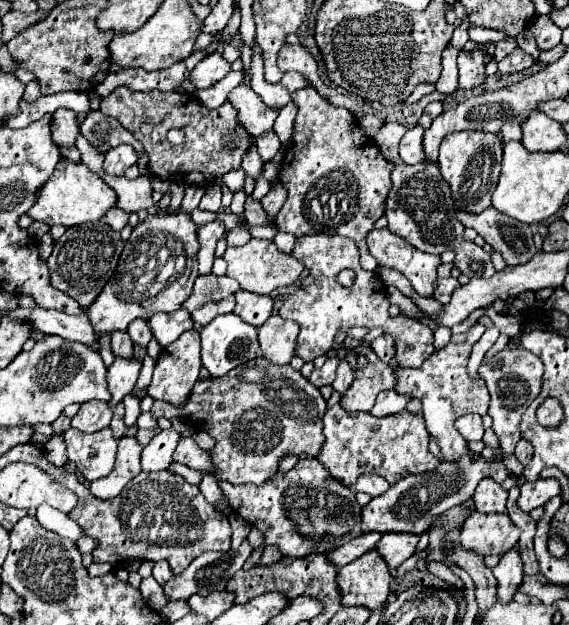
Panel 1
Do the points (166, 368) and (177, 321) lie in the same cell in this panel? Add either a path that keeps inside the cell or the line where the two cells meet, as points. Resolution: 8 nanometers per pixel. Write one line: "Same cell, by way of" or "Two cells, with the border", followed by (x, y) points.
Two cells, with the border (163, 349), (171, 345), (173, 341), (176, 341), (183, 333), (191, 331), (191, 329), (194, 329), (195, 327)

